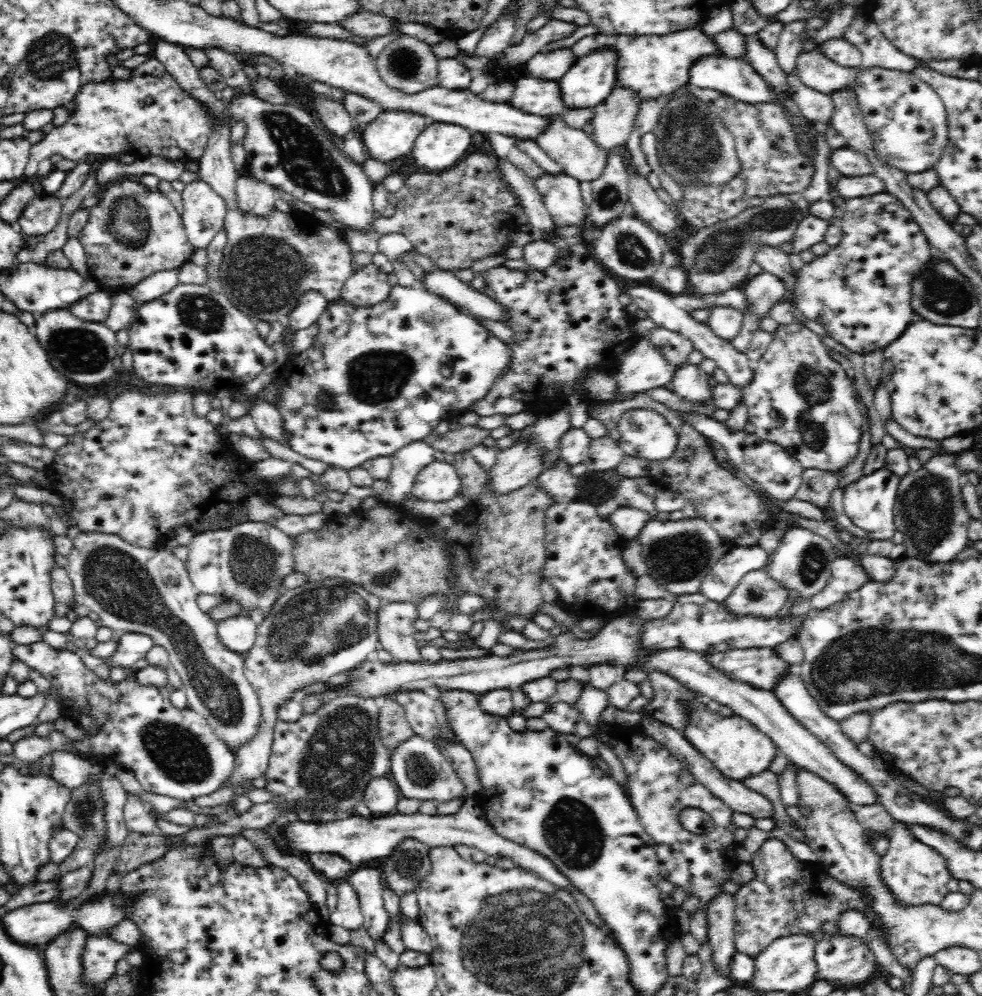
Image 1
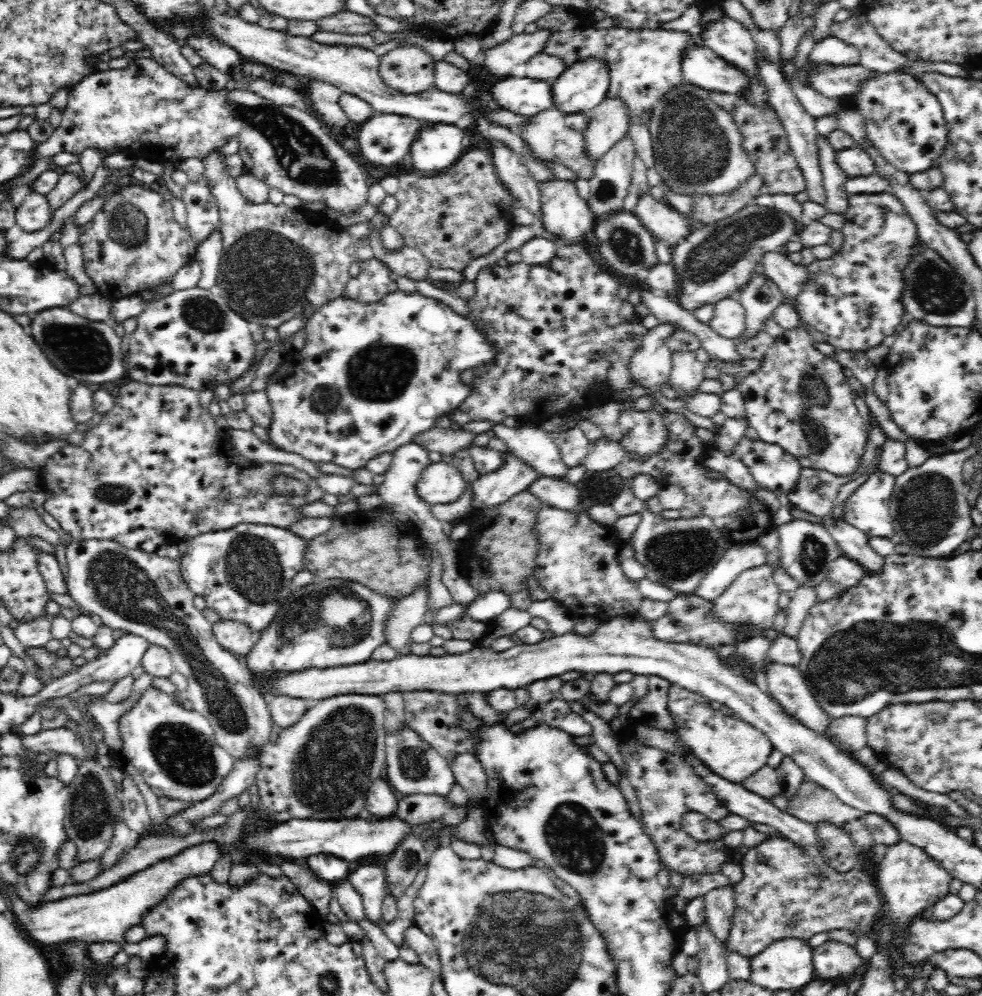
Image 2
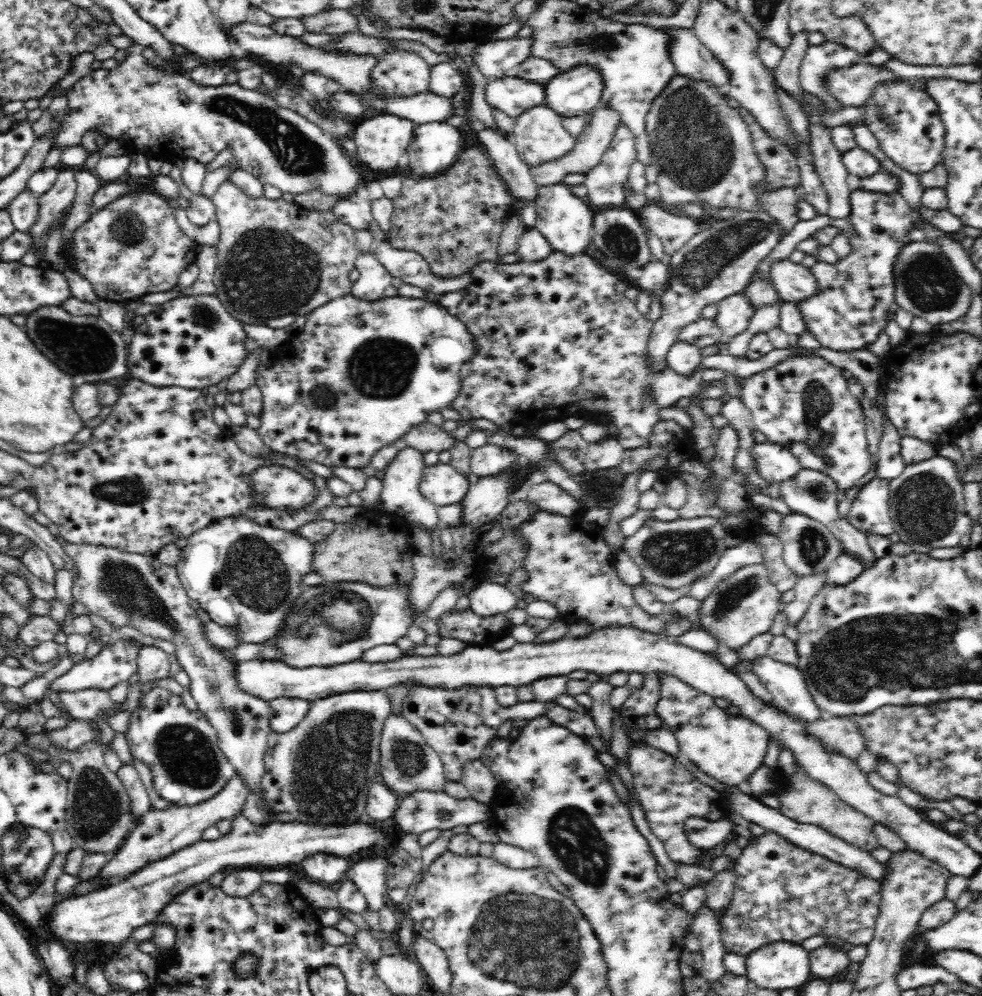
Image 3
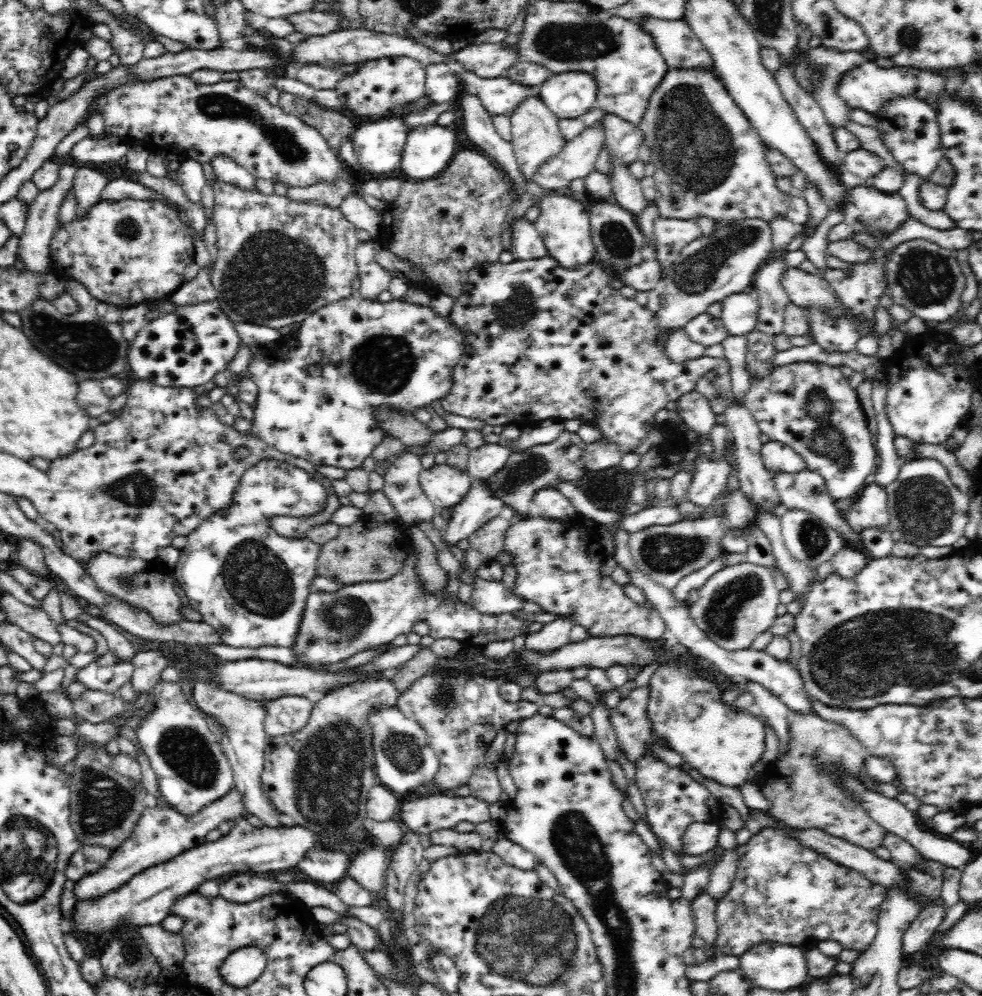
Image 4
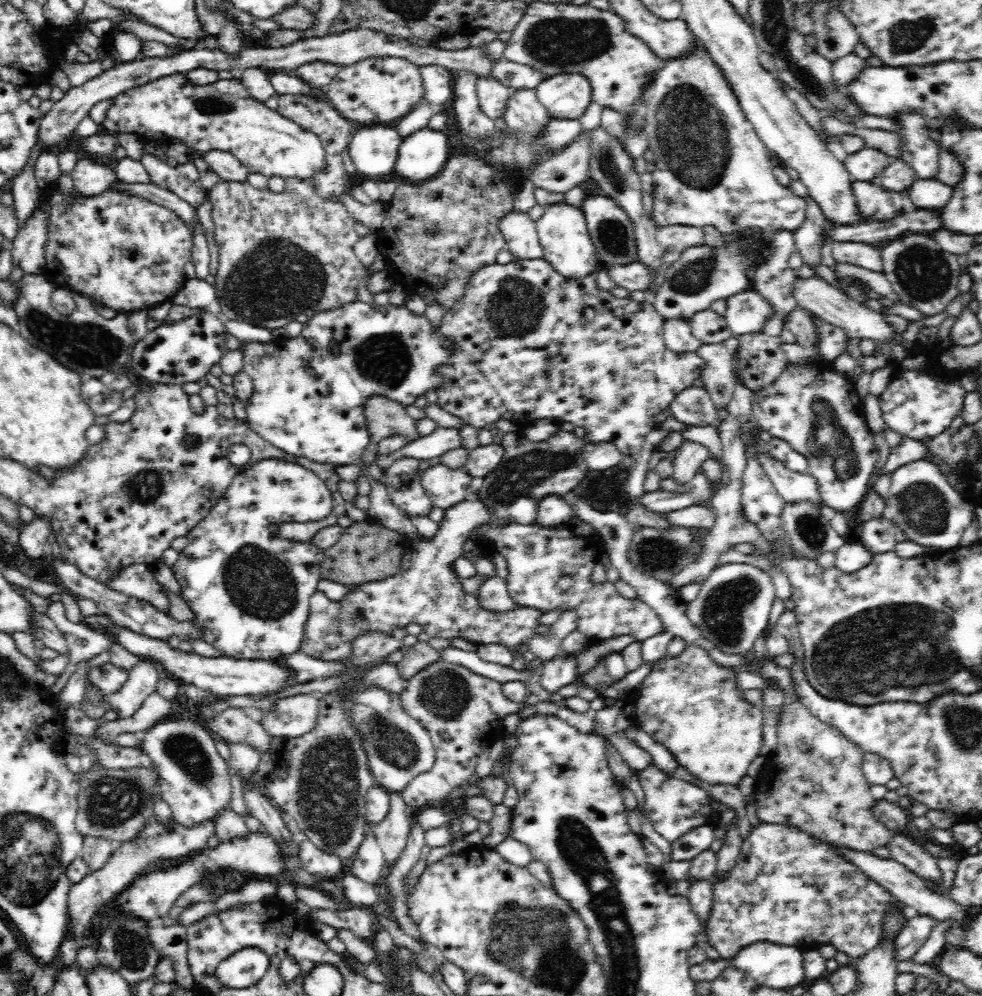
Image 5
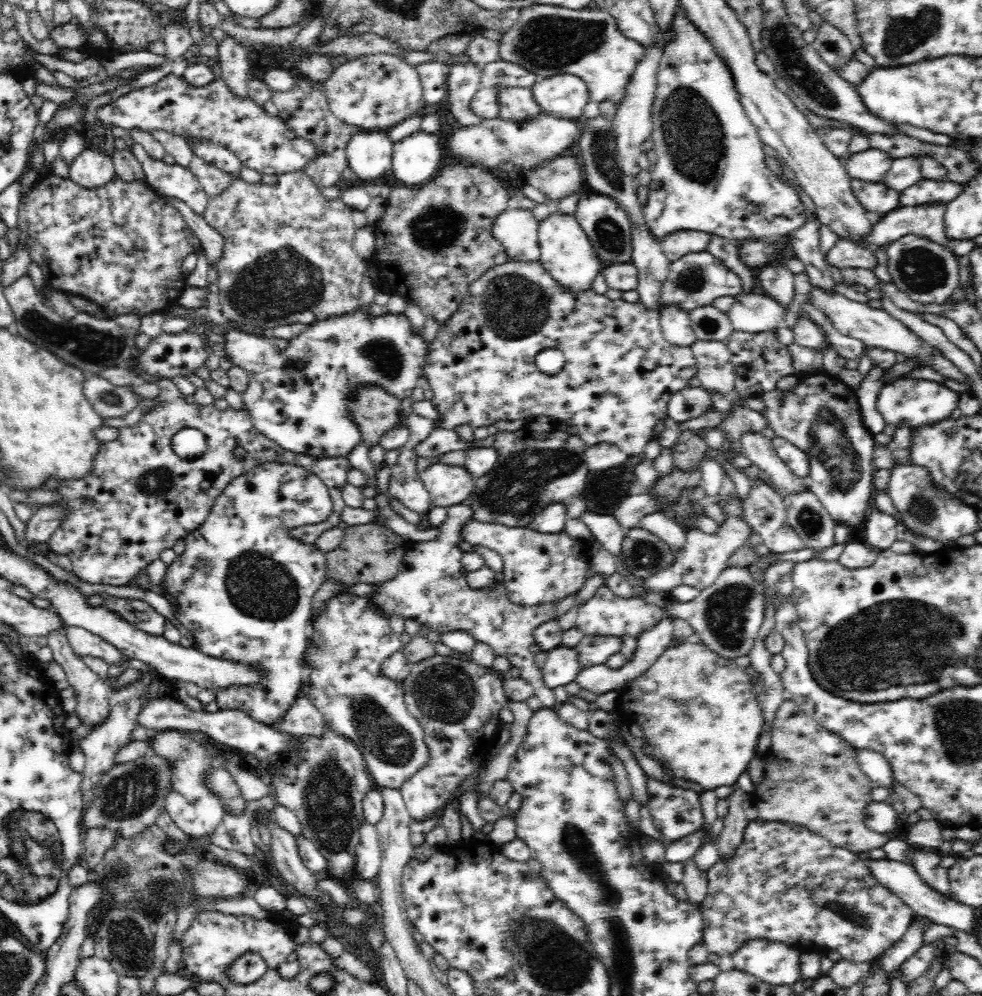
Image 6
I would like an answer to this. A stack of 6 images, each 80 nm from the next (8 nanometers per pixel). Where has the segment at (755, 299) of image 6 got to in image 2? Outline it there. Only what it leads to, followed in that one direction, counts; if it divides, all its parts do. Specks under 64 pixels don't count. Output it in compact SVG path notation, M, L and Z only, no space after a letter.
M737 295L715 302L714 316L708 325L720 336L737 340L746 328L746 311Z

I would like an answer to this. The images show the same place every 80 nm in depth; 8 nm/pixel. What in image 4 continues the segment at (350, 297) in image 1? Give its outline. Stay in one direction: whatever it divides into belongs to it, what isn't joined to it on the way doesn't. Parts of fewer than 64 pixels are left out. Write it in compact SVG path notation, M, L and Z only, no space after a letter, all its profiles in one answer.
M375 239L362 241L358 243L355 252L360 280L359 293L364 299L375 300L378 294L388 290L393 278L389 271L376 263L377 246Z

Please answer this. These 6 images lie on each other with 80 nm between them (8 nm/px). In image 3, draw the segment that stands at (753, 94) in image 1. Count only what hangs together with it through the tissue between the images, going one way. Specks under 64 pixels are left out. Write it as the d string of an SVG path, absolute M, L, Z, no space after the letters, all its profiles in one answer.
M686 28L658 29L670 37L668 56L674 63L677 74L696 80L705 80L720 89L728 84L728 73L691 30Z

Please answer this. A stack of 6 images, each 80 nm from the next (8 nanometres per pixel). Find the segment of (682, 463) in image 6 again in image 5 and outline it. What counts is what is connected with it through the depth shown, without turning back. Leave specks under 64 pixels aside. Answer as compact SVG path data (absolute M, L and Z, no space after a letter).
M683 440L682 445L671 454L673 464L672 478L680 484L689 484L700 470L702 463L710 457L710 450L690 440Z

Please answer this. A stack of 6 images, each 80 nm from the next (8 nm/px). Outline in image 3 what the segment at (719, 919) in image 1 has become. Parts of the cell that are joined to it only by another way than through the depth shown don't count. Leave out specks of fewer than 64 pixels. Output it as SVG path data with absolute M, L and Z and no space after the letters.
M734 862L729 870L716 872L706 885L706 905L720 918L727 905L731 902L735 888L736 872Z

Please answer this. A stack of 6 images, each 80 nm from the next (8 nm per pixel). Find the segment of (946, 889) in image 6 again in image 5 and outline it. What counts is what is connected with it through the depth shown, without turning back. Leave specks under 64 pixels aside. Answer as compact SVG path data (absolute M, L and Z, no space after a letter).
M894 835L887 845L890 859L904 864L926 882L932 882L938 891L943 891L943 874L938 865L938 859L924 850L923 846L908 840L903 835Z

